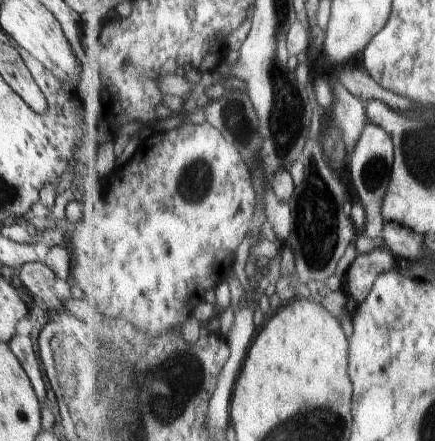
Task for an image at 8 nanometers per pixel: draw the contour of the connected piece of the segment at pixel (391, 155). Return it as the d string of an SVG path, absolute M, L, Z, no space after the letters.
M371 122L365 129L364 136L360 138L357 146L353 148L354 152L351 157L349 172L353 177L351 182L355 185L362 202L368 208L368 230L362 234L368 234L372 238L386 238L388 222L384 216L384 202L386 202L388 190L390 190L395 177L397 148L394 137L386 128Z

